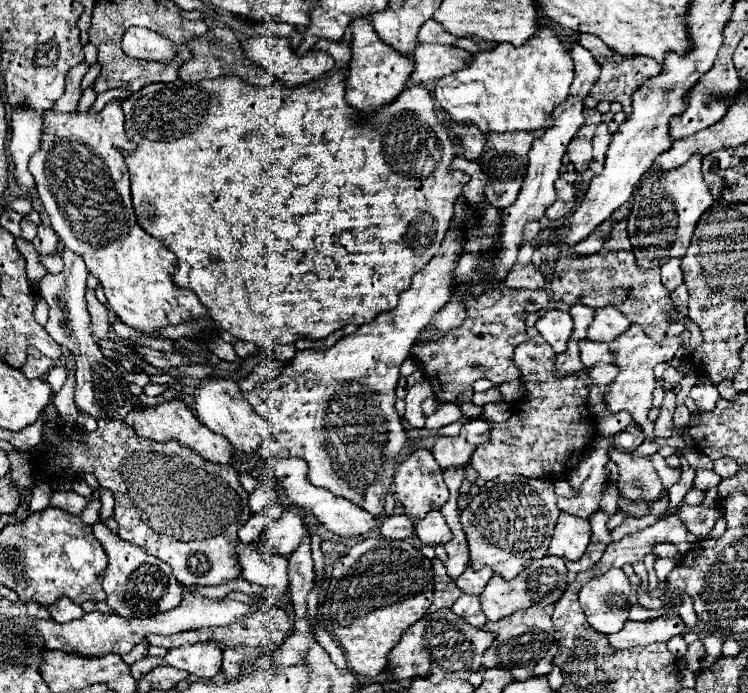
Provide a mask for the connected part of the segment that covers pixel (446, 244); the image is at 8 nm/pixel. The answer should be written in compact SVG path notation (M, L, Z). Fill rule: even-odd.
M448 228L448 234L438 250L438 254L430 260L430 264L414 274L410 290L400 294L398 306L390 312L376 316L372 322L360 326L356 334L342 338L330 350L302 350L288 362L280 376L274 380L246 392L244 398L252 404L252 408L262 414L274 428L272 440L266 440L260 448L264 458L302 458L308 464L308 480L318 486L330 490L334 496L348 498L360 508L368 510L374 516L380 516L384 510L384 498L396 474L396 460L400 450L406 444L406 430L402 420L394 410L396 402L396 384L400 378L400 364L410 354L418 334L432 320L432 316L450 300L454 290L454 268L456 258L460 258L464 250L464 228Z

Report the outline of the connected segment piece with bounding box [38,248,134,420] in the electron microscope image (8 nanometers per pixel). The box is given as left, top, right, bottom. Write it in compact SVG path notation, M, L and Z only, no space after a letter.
M62 248L62 260L64 260L64 270L60 274L46 274L38 282L38 294L50 306L50 318L46 322L48 334L58 344L64 344L74 354L74 360L76 360L74 404L80 412L86 412L88 416L96 420L100 418L124 420L126 414L134 408L134 396L128 390L128 382L118 372L114 362L102 356L100 348L90 336L90 316L86 310L86 300L84 300L88 268L84 260L76 256L70 248Z

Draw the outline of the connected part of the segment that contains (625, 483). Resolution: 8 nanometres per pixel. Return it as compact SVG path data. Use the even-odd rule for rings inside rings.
M612 446L610 460L618 466L618 488L622 496L632 500L642 498L648 502L658 500L662 492L662 482L650 462L650 456L632 456L630 452L620 452Z

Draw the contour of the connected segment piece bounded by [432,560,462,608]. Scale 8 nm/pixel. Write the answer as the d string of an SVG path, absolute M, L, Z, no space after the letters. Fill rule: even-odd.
M434 560L432 568L434 568L434 604L444 604L446 608L450 608L458 600L462 590L446 574L446 568L440 560Z

